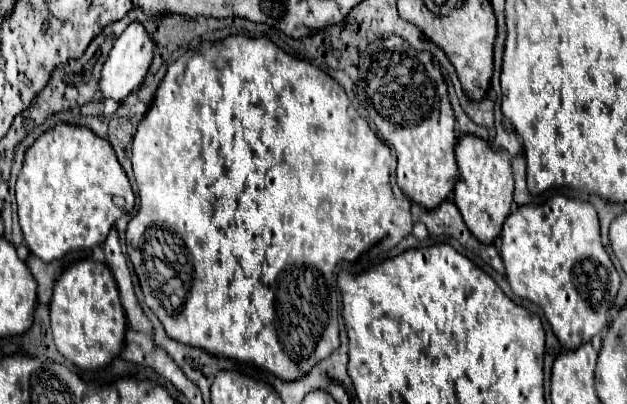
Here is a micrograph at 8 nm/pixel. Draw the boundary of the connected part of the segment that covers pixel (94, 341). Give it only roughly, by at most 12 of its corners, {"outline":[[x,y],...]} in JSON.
{"outline":[[107,264],[55,282],[51,330],[81,370],[111,364],[127,318]]}

